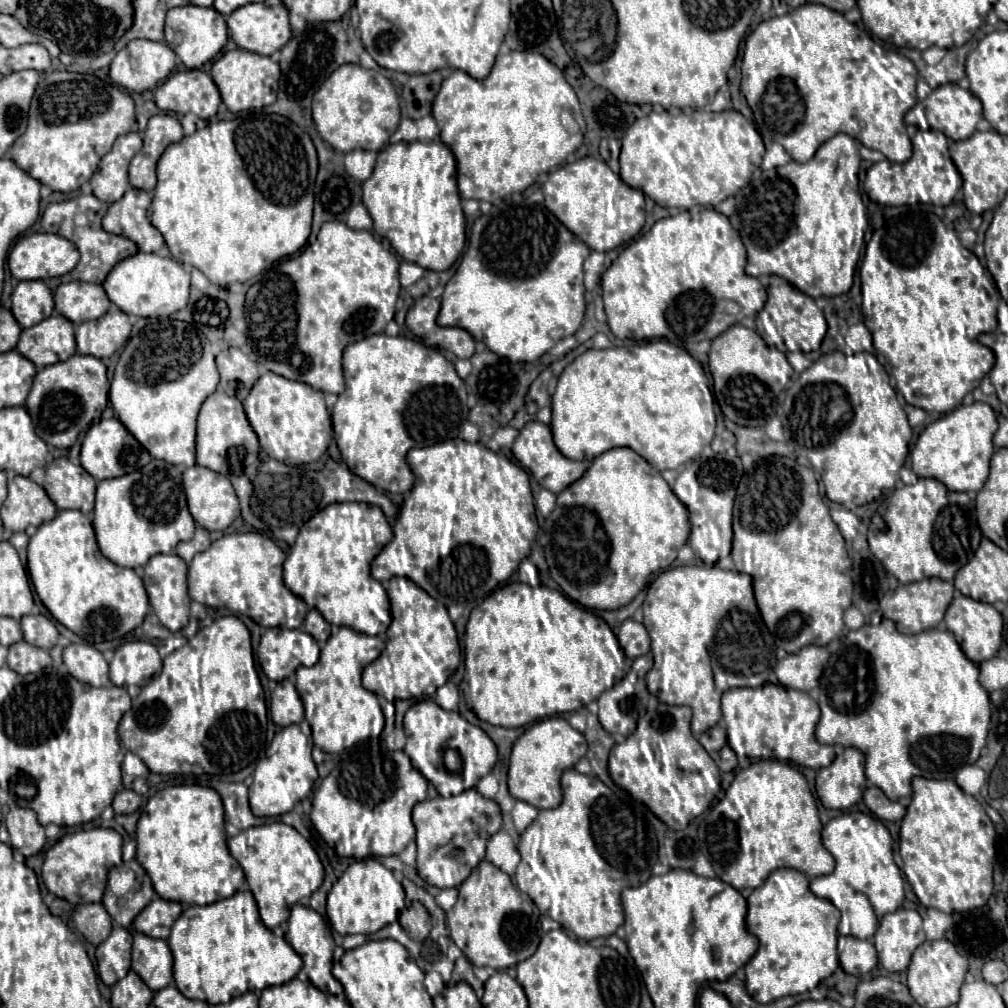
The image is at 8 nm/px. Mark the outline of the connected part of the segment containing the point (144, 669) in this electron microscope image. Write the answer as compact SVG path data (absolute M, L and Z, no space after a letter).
M125 642L115 650L109 664L109 678L115 686L145 686L149 680L159 676L159 668L161 658L151 642Z

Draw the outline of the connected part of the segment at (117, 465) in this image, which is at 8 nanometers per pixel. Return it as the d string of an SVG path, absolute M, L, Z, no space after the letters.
M101 420L95 426L89 428L89 432L83 438L81 444L81 466L95 476L95 480L105 480L105 478L117 478L127 472L135 472L135 468L141 468L143 464L149 464L151 456L147 450L129 434L129 430L117 420Z

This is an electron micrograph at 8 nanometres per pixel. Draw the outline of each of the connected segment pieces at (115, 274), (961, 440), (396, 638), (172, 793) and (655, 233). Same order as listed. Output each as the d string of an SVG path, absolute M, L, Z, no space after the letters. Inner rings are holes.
M137 252L121 260L103 282L109 300L123 312L141 318L161 318L183 310L189 300L189 272L171 258Z
M973 402L971 406L957 406L953 412L929 424L913 452L913 472L919 478L935 478L947 486L951 492L979 492L983 488L990 471L990 460L995 452L993 434L997 430L997 418L989 404Z
M391 578L387 594L391 600L393 618L387 630L387 654L381 652L375 662L365 666L363 686L369 692L377 694L378 698L391 703L433 696L461 662L459 639L447 608L441 602L433 600L409 578Z
M169 786L159 790L153 798L149 798L147 806L141 812L137 822L135 839L137 842L137 862L149 874L155 892L163 900L173 900L181 904L213 904L215 900L223 900L233 896L244 881L244 872L238 862L233 860L227 848L225 834L225 812L219 794L213 788L203 786Z
M691 208L679 212L677 216L663 218L655 222L647 234L631 242L603 274L601 288L603 288L607 324L611 332L621 340L665 338L669 342L675 342L677 346L679 342L687 342L687 340L691 342L713 340L715 336L725 332L727 326L739 322L743 316L757 314L767 300L765 286L757 278L745 274L745 264L747 264L745 246L725 214L713 208ZM719 300L739 302L741 314L729 316L717 312L715 304Z

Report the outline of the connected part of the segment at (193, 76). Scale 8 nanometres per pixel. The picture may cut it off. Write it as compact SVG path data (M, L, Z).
M185 70L173 74L155 90L155 104L163 112L191 112L207 120L217 114L221 96L211 76L201 70Z

